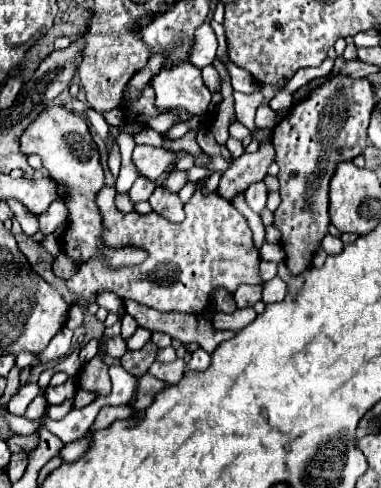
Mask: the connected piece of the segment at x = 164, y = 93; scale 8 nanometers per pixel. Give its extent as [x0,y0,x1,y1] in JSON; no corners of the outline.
[153,64,211,114]

